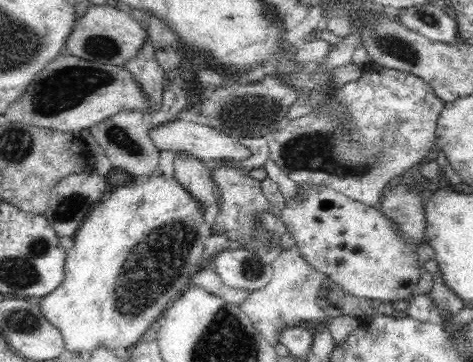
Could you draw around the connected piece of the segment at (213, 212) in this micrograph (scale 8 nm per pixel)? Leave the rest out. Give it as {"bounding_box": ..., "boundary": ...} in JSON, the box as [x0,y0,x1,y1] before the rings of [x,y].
{"bounding_box":[174,153,218,225],"boundary":[[[184,153],[174,159],[174,179],[181,187],[187,189],[196,202],[204,209],[204,217],[209,225],[215,222],[218,215],[214,195],[216,184],[212,181],[212,171],[206,169],[197,158]]]}

